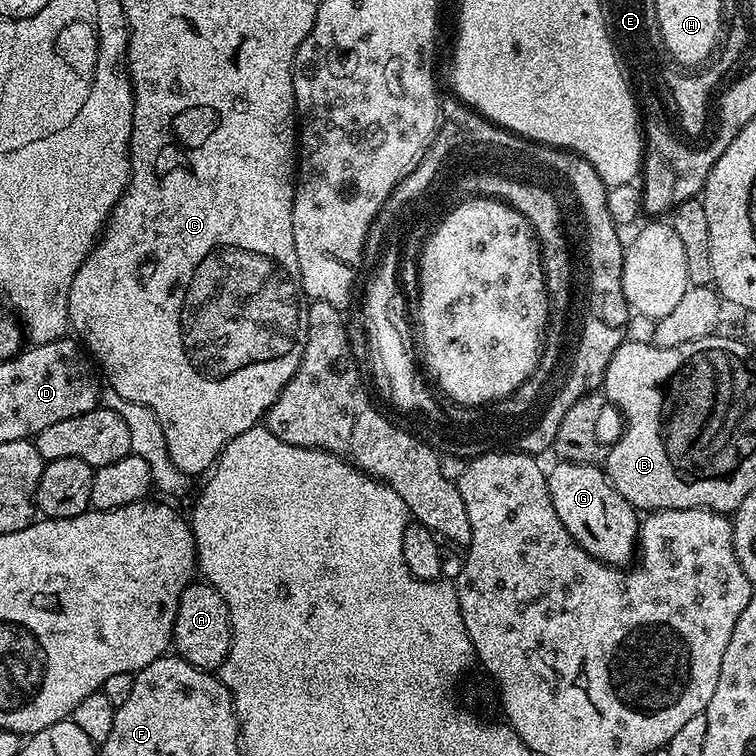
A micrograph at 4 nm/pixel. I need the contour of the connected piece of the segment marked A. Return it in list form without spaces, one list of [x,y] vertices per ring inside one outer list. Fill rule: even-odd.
[[[207,582],[196,583],[189,583],[180,594],[180,605],[176,611],[176,621],[172,631],[172,644],[175,655],[190,662],[195,668],[216,670],[224,663],[232,645],[230,614],[218,590],[214,590]]]

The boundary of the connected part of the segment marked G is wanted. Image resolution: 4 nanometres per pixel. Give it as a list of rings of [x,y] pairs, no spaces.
[[[561,459],[555,463],[552,469],[547,469],[546,475],[550,502],[554,502],[554,511],[558,518],[562,518],[562,526],[570,530],[574,542],[578,542],[578,546],[595,560],[613,566],[628,566],[636,552],[636,539],[640,536],[637,509],[614,490],[603,467]]]

